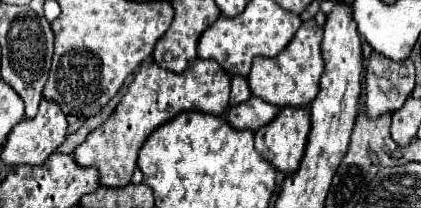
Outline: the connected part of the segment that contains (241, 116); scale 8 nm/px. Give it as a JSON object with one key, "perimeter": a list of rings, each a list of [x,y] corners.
{"perimeter":[[[251,96],[247,102],[231,106],[225,114],[223,120],[227,120],[227,124],[231,124],[237,130],[257,130],[259,126],[265,126],[267,122],[271,122],[271,118],[275,118],[275,114],[279,112],[277,106]]]}

